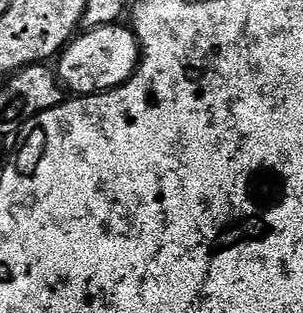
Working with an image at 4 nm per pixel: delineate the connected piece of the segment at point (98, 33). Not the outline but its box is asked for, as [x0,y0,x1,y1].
[57,23,141,95]

